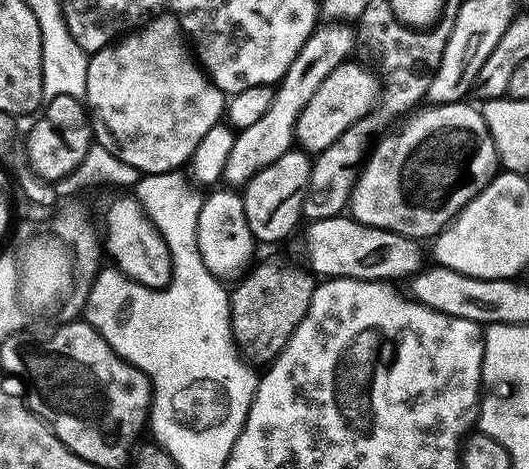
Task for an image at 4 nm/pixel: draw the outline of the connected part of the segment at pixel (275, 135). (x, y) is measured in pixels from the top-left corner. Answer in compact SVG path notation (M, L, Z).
M327 27L331 28L323 30L321 28L312 33L305 42L305 46L301 46L297 58L289 66L289 70L278 85L277 91L271 99L269 110L265 110L265 114L261 114L261 118L257 118L257 122L253 122L253 126L242 129L236 135L233 148L225 159L221 177L222 183L227 183L224 185L235 190L242 189L262 168L269 166L269 162L277 162L277 158L281 158L281 154L292 151L295 119L298 118L305 102L315 92L320 82L338 64L344 63L353 52L354 37L350 27Z

